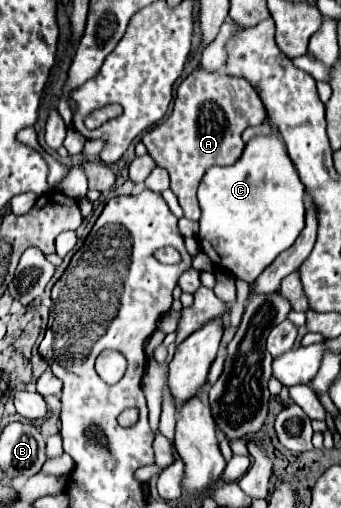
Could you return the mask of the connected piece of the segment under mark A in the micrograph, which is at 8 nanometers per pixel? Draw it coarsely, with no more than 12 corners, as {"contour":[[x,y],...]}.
{"contour":[[194,70],[142,136],[188,220],[208,168],[266,120],[244,78]]}

